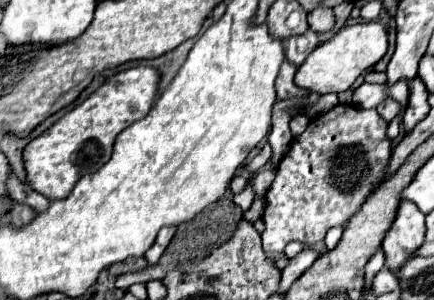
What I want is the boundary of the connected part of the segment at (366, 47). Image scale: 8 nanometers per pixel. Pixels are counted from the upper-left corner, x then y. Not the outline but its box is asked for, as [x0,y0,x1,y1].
[296,21,388,95]

